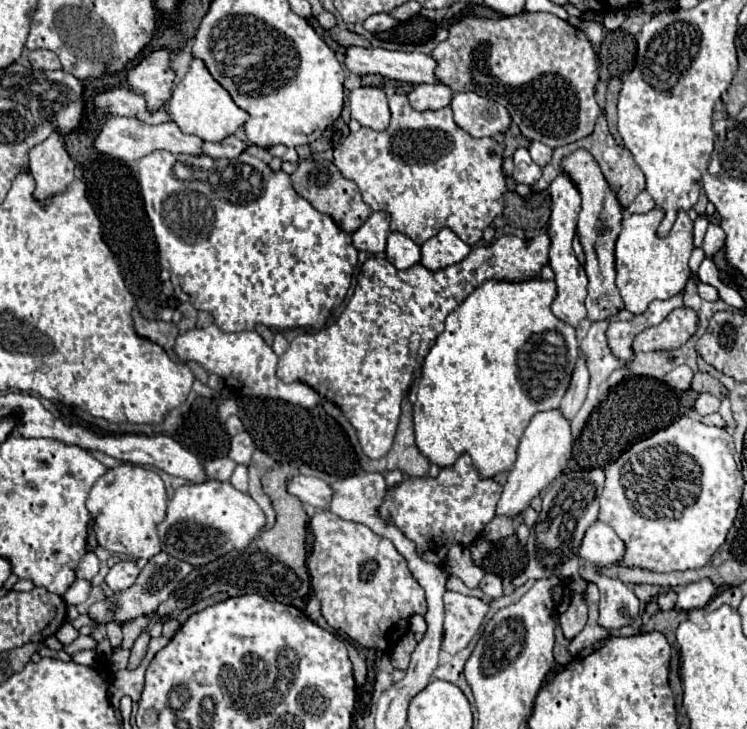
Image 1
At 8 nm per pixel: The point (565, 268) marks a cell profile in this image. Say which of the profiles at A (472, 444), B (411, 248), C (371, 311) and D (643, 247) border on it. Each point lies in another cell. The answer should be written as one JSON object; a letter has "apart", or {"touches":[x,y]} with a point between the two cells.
{"A":{"touches":[552,310]},"B":"apart","C":{"touches":[549,244]},"D":"apart"}

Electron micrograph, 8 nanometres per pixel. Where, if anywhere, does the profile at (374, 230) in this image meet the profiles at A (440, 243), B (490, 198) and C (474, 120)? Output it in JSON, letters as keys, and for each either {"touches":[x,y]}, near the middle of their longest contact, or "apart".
{"A":"apart","B":{"touches":[388,214]},"C":"apart"}

